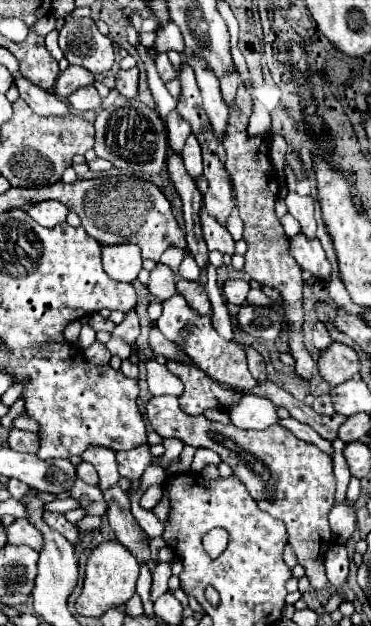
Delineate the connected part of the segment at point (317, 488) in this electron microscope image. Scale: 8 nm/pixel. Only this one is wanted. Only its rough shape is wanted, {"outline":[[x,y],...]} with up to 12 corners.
{"outline":[[145,416],[161,438],[219,452],[259,508],[285,522],[315,590],[327,586],[331,456],[279,424],[241,430]]}

